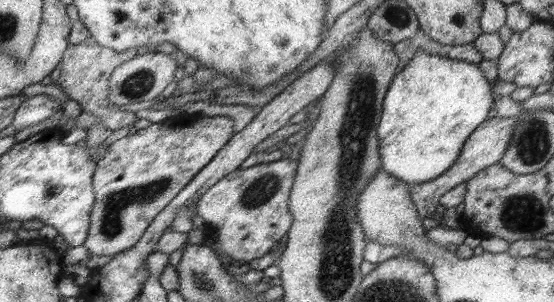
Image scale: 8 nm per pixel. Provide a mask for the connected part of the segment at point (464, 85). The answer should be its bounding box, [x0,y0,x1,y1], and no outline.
[379,49,493,186]

